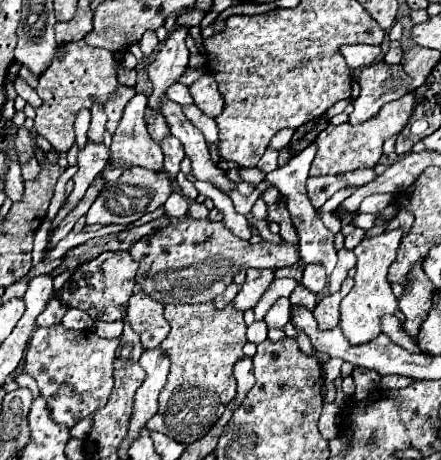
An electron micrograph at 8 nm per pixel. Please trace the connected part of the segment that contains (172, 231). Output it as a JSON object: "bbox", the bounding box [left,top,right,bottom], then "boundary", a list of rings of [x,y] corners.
{"bbox":[129,216,299,304],"boundary":[[[191,216],[183,218],[171,218],[171,222],[153,232],[151,236],[145,236],[137,240],[131,248],[129,254],[133,260],[139,262],[139,270],[135,274],[137,286],[155,298],[161,304],[199,304],[199,302],[209,302],[215,296],[219,296],[227,284],[233,282],[233,276],[239,270],[247,268],[283,268],[283,266],[293,266],[299,262],[299,248],[295,244],[271,244],[271,242],[259,242],[259,244],[249,244],[247,240],[237,238],[233,232],[223,222],[211,222],[211,220],[195,220]]]}

